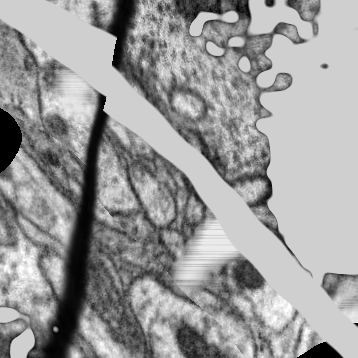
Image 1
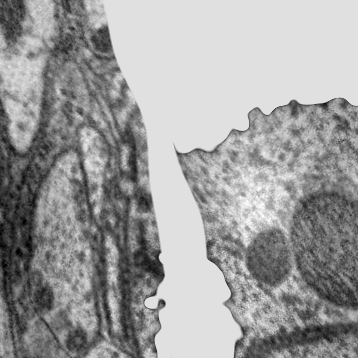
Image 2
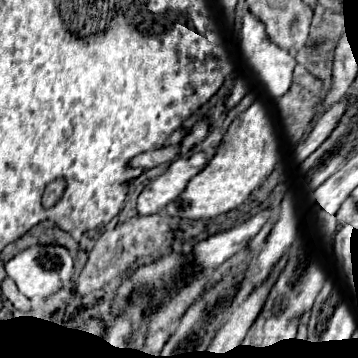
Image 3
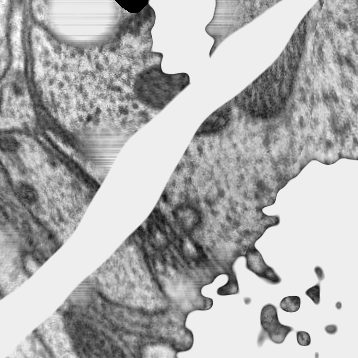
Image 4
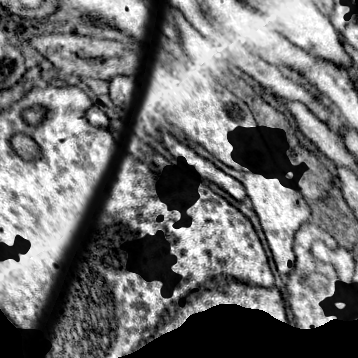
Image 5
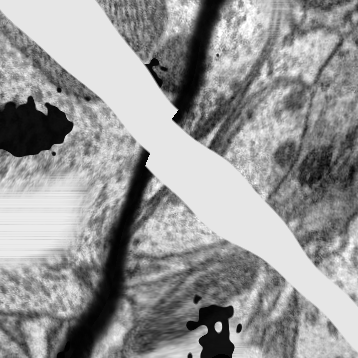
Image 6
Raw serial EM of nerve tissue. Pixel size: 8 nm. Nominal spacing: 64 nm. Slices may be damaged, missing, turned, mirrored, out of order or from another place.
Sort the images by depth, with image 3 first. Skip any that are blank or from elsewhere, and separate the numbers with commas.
3, 5, 2, 4, 1, 6

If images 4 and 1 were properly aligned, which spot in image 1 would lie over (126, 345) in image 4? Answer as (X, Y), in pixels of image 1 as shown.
(112, 271)

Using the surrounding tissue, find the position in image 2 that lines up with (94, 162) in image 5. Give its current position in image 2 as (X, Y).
(190, 160)

